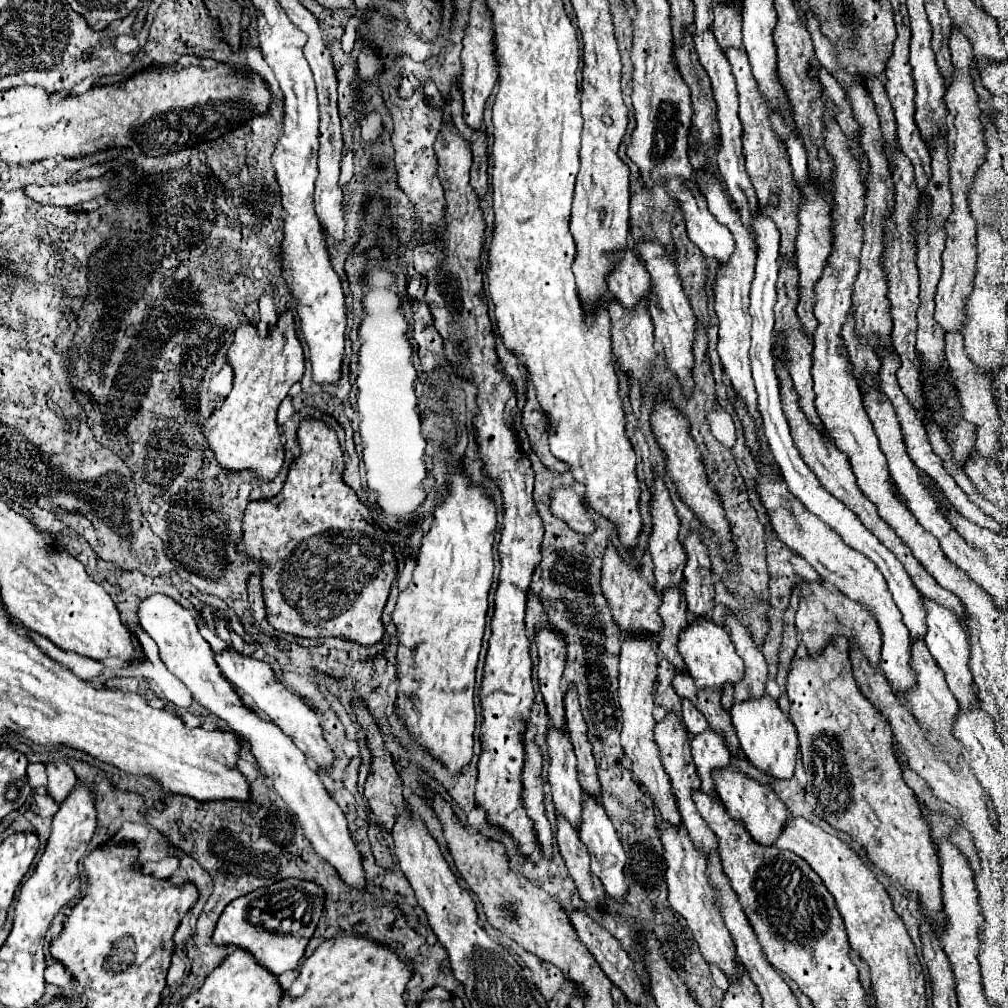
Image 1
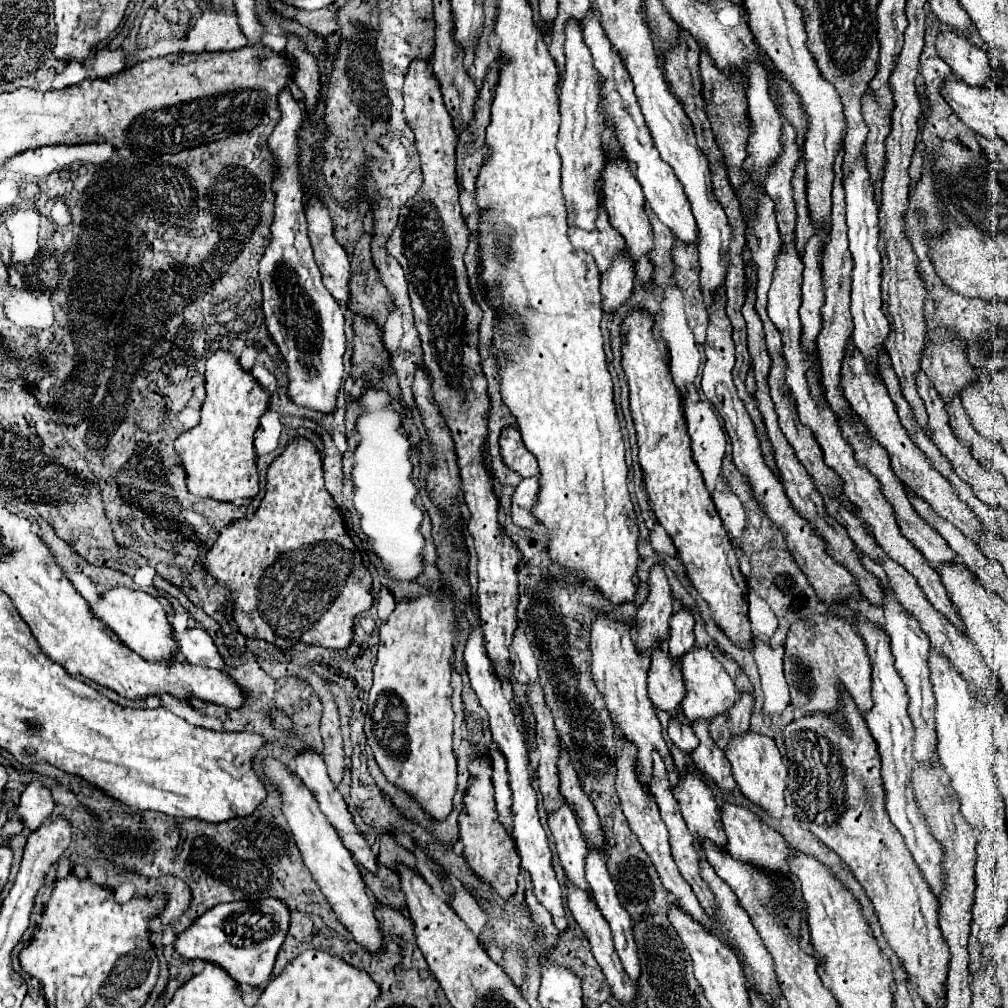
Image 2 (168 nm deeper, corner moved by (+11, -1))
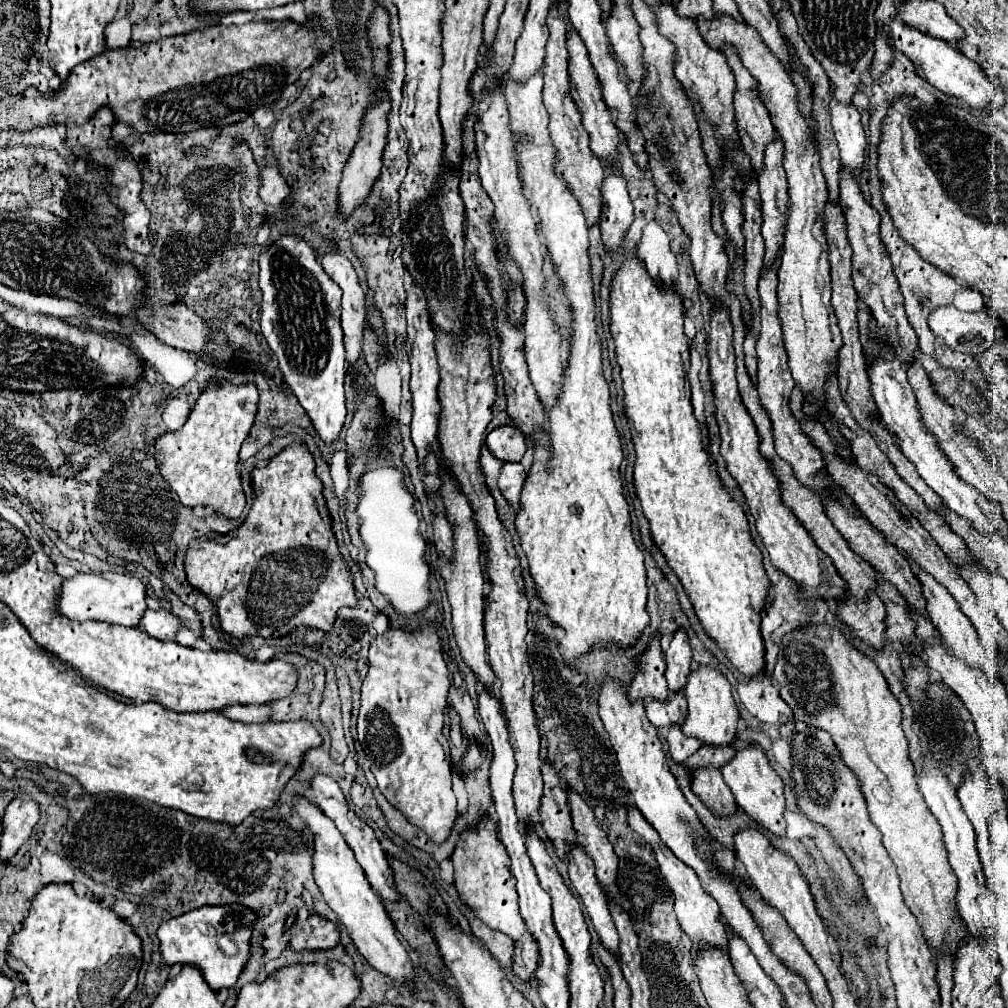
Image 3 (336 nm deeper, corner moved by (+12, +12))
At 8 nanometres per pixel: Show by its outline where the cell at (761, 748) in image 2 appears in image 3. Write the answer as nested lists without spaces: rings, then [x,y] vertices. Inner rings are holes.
[[[751,745],[749,749],[739,749],[737,755],[731,759],[731,763],[721,767],[721,775],[725,783],[729,785],[737,805],[765,831],[783,837],[785,835],[785,797],[783,797],[783,779],[775,773],[771,767],[767,755],[761,751],[759,745]]]

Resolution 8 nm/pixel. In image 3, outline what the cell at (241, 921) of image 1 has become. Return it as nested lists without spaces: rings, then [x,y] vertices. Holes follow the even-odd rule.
[[[221,905],[221,907],[199,907],[181,917],[169,919],[161,923],[157,929],[159,953],[165,965],[193,965],[201,971],[205,983],[213,987],[213,991],[229,989],[239,979],[243,965],[249,959],[249,939],[251,927],[255,921],[255,913],[241,905]],[[219,937],[227,937],[235,945],[235,953],[227,955],[219,947]]]

